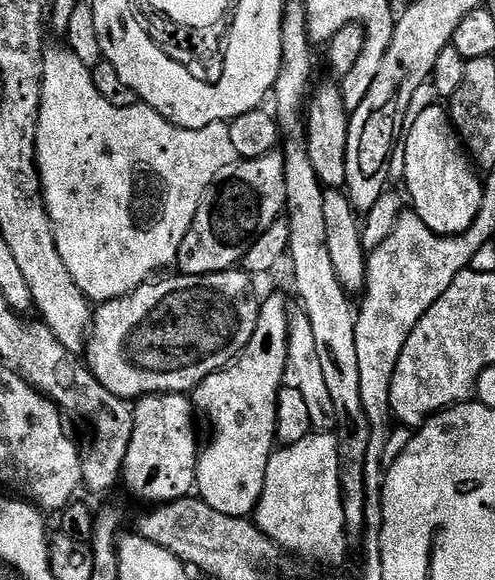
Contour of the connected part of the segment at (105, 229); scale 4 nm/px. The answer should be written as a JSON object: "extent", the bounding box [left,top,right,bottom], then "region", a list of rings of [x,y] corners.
{"extent":[36,46,238,304],"region":[[[49,46],[44,53],[44,80],[40,83],[40,116],[36,126],[36,167],[40,170],[40,186],[44,192],[44,208],[52,222],[52,233],[56,238],[58,253],[70,273],[70,277],[78,285],[78,289],[93,304],[108,303],[112,299],[120,299],[123,295],[131,295],[144,283],[149,282],[163,267],[172,267],[178,257],[178,249],[194,221],[194,213],[198,213],[198,205],[206,193],[206,189],[214,181],[214,177],[231,163],[237,162],[238,156],[234,144],[230,141],[228,123],[206,125],[202,129],[186,129],[167,123],[154,109],[145,107],[137,101],[133,107],[115,107],[106,101],[94,89],[92,68],[87,67],[74,55],[67,46]]]}

